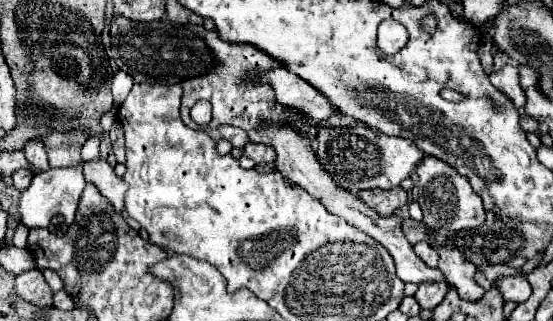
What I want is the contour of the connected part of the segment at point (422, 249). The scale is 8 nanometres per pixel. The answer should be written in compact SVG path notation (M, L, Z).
M418 242L418 244L414 244L414 252L416 252L416 256L420 256L420 260L424 260L430 268L436 268L436 264L438 264L438 252L436 252L432 246L428 246L428 244L424 244L424 242Z

